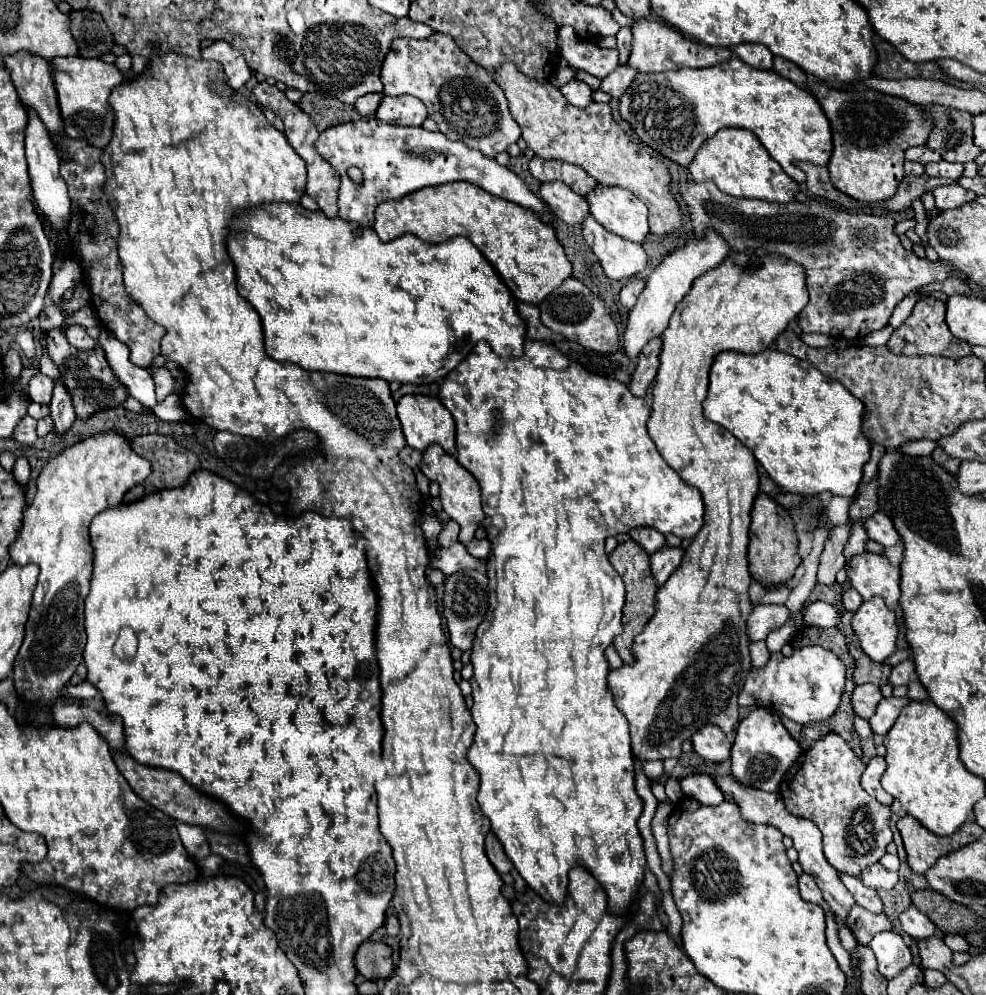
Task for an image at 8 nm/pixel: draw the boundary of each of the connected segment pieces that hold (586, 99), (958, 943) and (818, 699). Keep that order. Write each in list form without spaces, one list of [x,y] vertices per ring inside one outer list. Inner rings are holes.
[[[570,80],[566,86],[560,88],[566,100],[578,108],[586,108],[592,104],[592,88],[582,80]]]
[[[946,934],[944,942],[948,948],[952,948],[952,952],[968,952],[968,942],[962,934]]]
[[[806,646],[794,650],[790,658],[782,656],[780,652],[774,652],[770,654],[766,666],[752,668],[738,696],[738,704],[770,708],[800,724],[822,722],[838,710],[844,686],[846,686],[846,668],[840,662],[840,658],[822,646]]]

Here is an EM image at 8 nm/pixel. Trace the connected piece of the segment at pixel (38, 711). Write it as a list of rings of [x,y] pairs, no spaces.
[[[118,432],[90,436],[66,448],[42,468],[36,480],[38,492],[24,510],[18,536],[8,548],[12,564],[36,564],[40,568],[24,642],[14,664],[14,686],[20,698],[18,722],[52,726],[52,706],[82,662],[86,644],[84,598],[90,590],[92,574],[90,522],[96,514],[122,504],[124,494],[142,484],[150,468],[150,462],[138,458],[128,440]]]

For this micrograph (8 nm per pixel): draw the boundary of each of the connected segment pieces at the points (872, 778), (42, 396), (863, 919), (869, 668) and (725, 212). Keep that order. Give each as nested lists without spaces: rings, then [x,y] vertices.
[[[874,756],[874,758],[868,762],[868,766],[866,766],[864,774],[862,774],[862,788],[864,788],[870,796],[874,796],[876,800],[880,800],[882,804],[892,804],[894,798],[880,788],[880,778],[882,778],[884,770],[886,770],[886,760],[884,760],[882,756]]]
[[[36,374],[36,376],[30,380],[30,398],[32,398],[32,402],[50,404],[52,388],[54,388],[54,382],[52,382],[48,376]]]
[[[854,906],[848,916],[848,926],[860,944],[868,944],[876,932],[890,930],[892,922],[886,914],[870,914],[862,906]]]
[[[848,644],[848,650],[850,654],[854,656],[856,660],[856,672],[854,672],[854,682],[856,684],[866,684],[866,682],[872,682],[872,684],[878,684],[878,686],[884,686],[890,682],[890,666],[888,664],[880,664],[880,662],[874,662],[868,654],[864,654],[864,650],[856,644]]]
[[[684,182],[680,184],[680,192],[688,204],[694,234],[698,238],[704,238],[706,228],[718,232],[726,244],[730,246],[730,252],[744,252],[748,248],[764,248],[766,252],[774,252],[780,256],[786,256],[788,260],[804,266],[806,270],[806,286],[810,294],[808,306],[798,314],[798,326],[804,334],[818,332],[832,338],[864,338],[884,326],[888,326],[888,320],[894,312],[894,308],[904,300],[908,294],[916,292],[920,286],[930,282],[942,282],[948,276],[956,276],[964,282],[968,282],[968,276],[954,268],[952,264],[944,260],[932,262],[930,258],[918,258],[912,250],[906,250],[898,236],[894,234],[896,220],[892,216],[874,216],[874,214],[862,214],[862,212],[846,212],[840,210],[834,204],[828,202],[790,202],[790,204],[774,204],[764,200],[748,200],[748,198],[736,198],[730,194],[724,194],[716,188],[712,182]]]

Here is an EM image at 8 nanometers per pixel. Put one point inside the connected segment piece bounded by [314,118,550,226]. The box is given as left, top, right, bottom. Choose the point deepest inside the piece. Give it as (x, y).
(394, 160)

